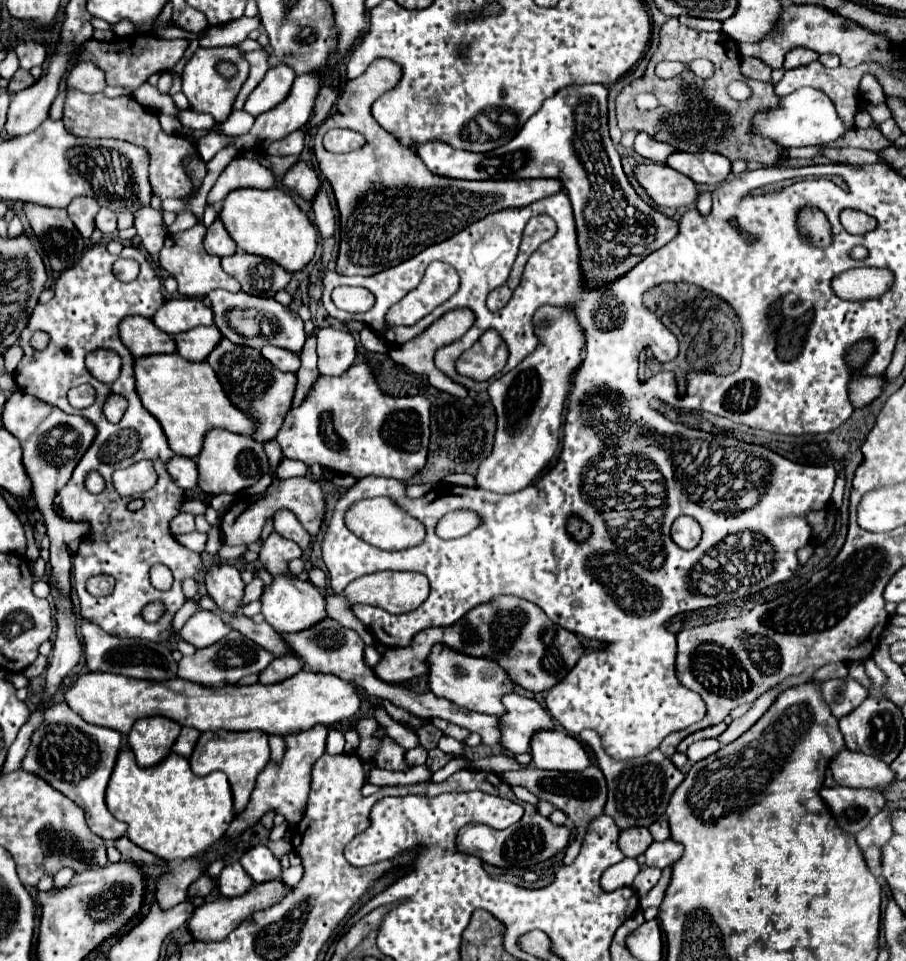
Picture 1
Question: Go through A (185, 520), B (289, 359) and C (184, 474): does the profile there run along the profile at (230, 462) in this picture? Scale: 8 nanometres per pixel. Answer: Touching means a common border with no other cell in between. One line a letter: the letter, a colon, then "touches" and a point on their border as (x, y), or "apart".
A: apart
B: apart
C: touches (196, 472)

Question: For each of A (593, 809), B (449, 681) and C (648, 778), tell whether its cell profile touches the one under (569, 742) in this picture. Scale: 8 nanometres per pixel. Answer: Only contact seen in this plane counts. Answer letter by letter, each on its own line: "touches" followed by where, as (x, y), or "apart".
A: touches (559, 769)
B: apart
C: touches (587, 748)

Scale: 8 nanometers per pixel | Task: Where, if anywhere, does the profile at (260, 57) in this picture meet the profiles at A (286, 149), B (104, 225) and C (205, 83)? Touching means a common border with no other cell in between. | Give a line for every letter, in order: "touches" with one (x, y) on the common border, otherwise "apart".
A: apart
B: apart
C: touches (245, 79)

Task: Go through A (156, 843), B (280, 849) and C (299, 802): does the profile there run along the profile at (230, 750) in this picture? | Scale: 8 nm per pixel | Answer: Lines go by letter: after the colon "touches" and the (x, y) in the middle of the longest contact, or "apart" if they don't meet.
A: touches (212, 772)
B: apart
C: touches (253, 788)

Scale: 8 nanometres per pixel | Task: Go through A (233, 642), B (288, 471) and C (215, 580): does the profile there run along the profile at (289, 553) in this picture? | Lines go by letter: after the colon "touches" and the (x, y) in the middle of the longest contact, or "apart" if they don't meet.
A: apart
B: apart
C: apart

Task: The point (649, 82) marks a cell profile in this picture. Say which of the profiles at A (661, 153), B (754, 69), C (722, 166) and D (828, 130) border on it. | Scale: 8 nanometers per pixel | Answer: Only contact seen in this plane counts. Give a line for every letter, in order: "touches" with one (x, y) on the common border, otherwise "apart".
A: touches (655, 139)
B: touches (747, 77)
C: touches (703, 151)
D: touches (764, 136)

